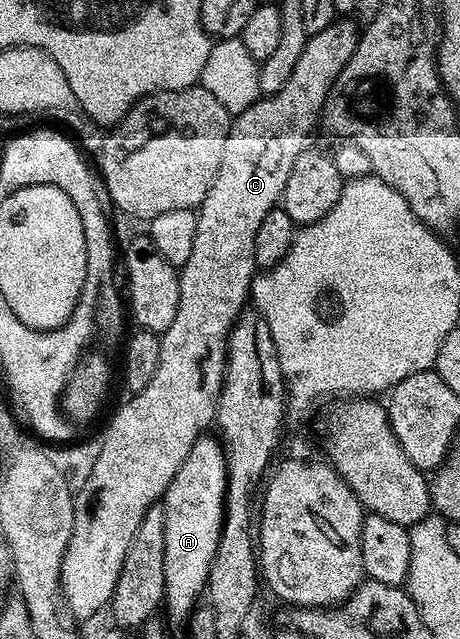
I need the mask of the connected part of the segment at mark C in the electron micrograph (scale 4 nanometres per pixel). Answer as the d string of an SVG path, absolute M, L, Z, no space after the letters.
M344 17L335 23L331 23L322 33L314 33L308 37L306 45L302 49L302 57L298 57L298 65L294 65L294 73L290 73L290 81L278 89L278 93L264 95L249 105L244 112L237 114L232 120L232 128L226 137L226 150L222 153L222 165L214 177L214 185L210 185L210 193L201 201L196 220L198 229L194 233L194 246L190 249L190 261L179 268L178 274L180 284L178 285L178 313L174 313L174 321L170 321L170 329L166 329L160 335L160 352L158 353L158 369L154 369L154 377L150 377L150 385L146 385L142 390L129 394L128 400L117 409L112 415L112 420L108 423L108 428L102 431L102 453L98 460L90 469L86 485L80 492L75 494L72 500L74 509L74 525L72 526L72 536L69 544L66 545L64 556L62 557L62 569L60 570L60 593L64 600L64 606L77 620L83 621L91 617L92 614L105 610L112 602L112 594L118 585L118 573L122 573L122 561L126 561L126 549L130 549L130 541L134 533L138 533L138 525L142 525L142 517L146 515L149 507L155 507L163 500L166 489L170 481L174 481L174 473L182 469L182 461L186 461L186 453L194 447L194 441L198 441L205 434L207 427L213 426L216 417L216 406L220 400L220 390L224 384L224 370L228 364L228 339L232 336L232 326L235 325L238 316L244 314L250 303L252 293L252 281L258 274L256 258L254 257L254 237L258 233L258 228L262 225L262 220L266 218L266 213L270 213L273 207L277 206L284 198L286 189L286 177L290 177L290 169L294 169L294 161L309 146L308 138L312 135L316 123L321 122L324 103L328 99L328 94L332 92L332 87L336 83L336 78L342 73L342 69L350 61L354 49L358 45L361 32L356 31L357 24L351 18Z

